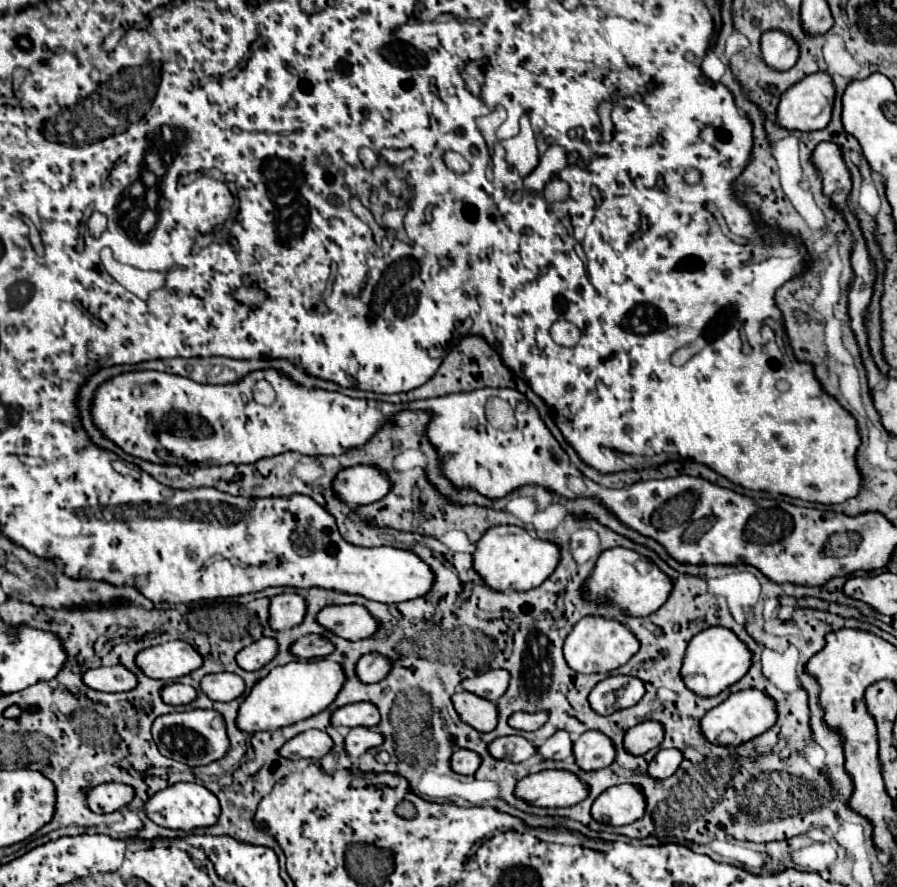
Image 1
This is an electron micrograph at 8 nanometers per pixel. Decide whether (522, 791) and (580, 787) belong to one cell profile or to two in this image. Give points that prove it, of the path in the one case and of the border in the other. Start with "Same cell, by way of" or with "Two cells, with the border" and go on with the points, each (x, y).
Same cell, by way of (524, 788)

